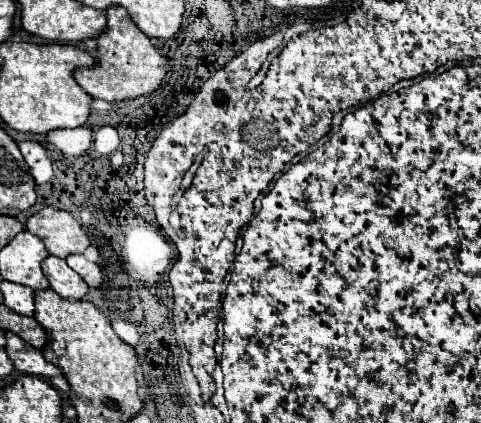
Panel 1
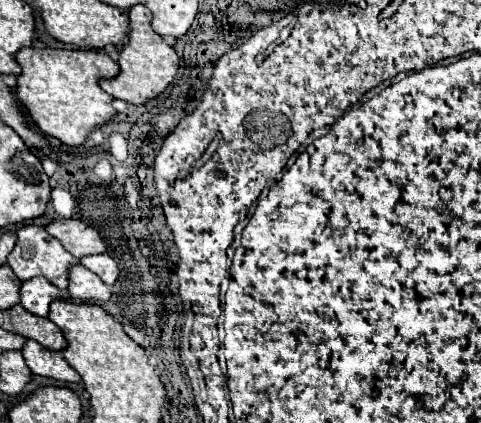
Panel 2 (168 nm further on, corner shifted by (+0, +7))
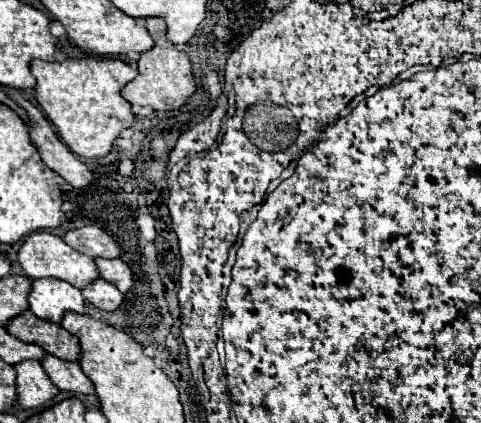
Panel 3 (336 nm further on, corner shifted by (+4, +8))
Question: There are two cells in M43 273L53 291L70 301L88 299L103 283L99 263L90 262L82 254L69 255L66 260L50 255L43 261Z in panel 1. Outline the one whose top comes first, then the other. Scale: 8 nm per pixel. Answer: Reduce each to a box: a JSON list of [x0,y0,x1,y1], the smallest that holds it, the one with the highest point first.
[[66,254,103,291],[43,255,92,301]]

